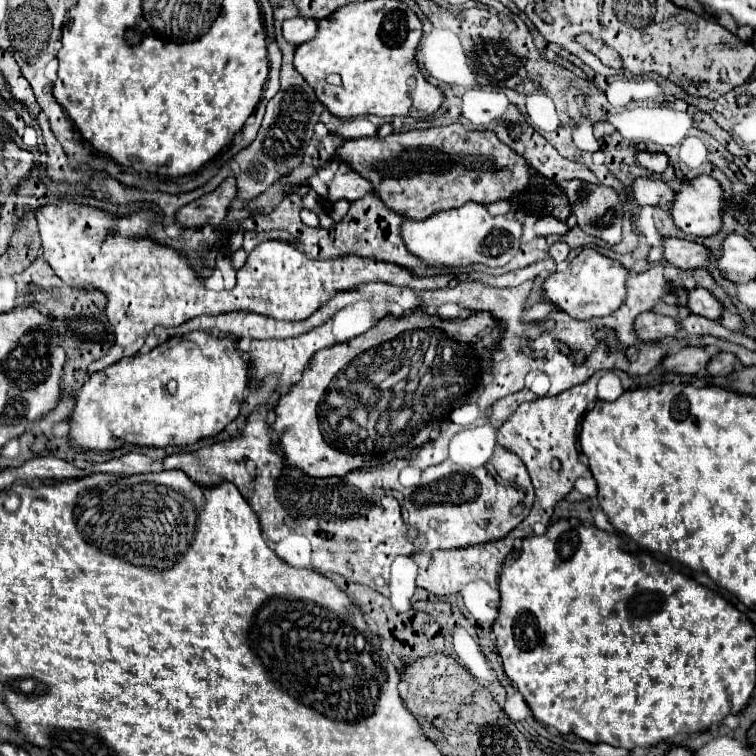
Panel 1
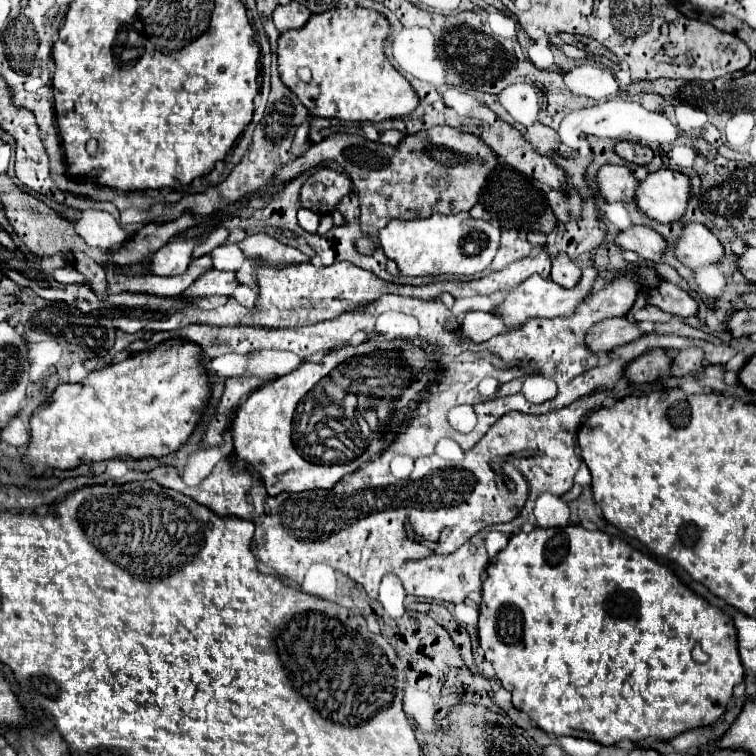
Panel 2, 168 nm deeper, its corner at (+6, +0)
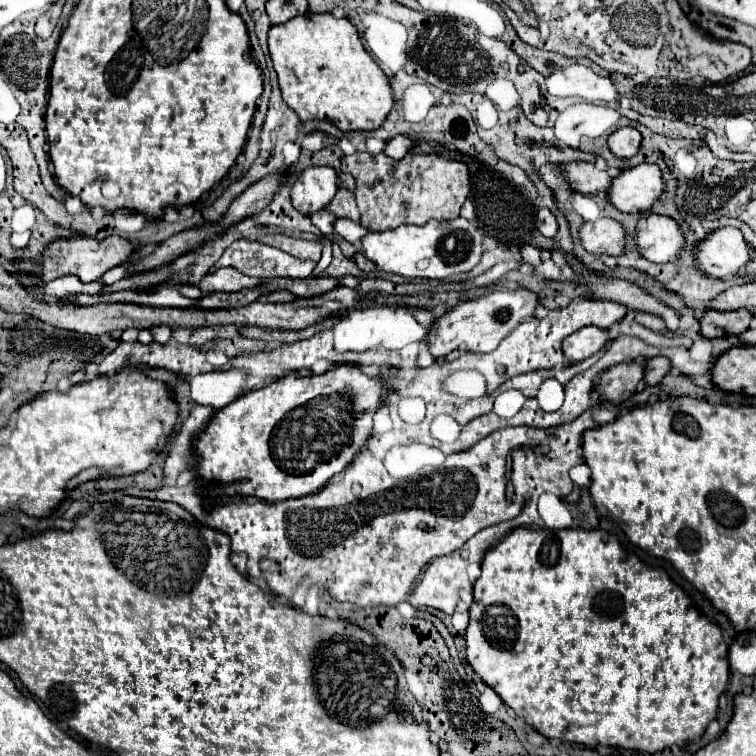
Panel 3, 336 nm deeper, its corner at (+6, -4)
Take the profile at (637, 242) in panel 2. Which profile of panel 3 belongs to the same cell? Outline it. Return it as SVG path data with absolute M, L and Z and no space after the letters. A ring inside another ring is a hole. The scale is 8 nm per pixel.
M596 219L596 221L584 221L578 229L580 243L588 253L594 255L612 255L618 257L624 249L626 231L622 225L618 225L614 219Z

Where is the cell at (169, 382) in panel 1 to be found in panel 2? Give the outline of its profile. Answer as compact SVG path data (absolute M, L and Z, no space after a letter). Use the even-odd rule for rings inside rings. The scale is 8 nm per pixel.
M170 339L166 343L160 343L158 347L154 347L154 351L140 351L140 353L134 353L132 357L128 357L126 361L122 363L114 363L114 365L108 365L104 369L98 369L98 371L90 371L88 377L80 383L66 383L66 385L60 385L54 393L52 393L52 399L50 403L46 403L44 407L36 409L32 419L30 419L30 447L24 455L24 461L28 465L32 465L34 473L36 475L42 475L48 467L52 469L74 469L78 467L80 463L90 463L90 461L104 461L104 459L118 459L118 457L132 457L132 459L144 459L144 457L164 457L164 455L170 455L174 453L178 447L182 447L188 437L192 435L192 431L196 429L196 425L202 421L202 415L208 407L212 399L212 383L210 383L210 375L202 363L202 349L192 343L192 341L186 341L186 339Z

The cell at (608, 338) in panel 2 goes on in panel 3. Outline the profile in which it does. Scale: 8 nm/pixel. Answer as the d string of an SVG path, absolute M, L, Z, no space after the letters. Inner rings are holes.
M582 327L562 341L562 353L572 361L584 361L586 357L598 353L608 343L608 331L598 327Z

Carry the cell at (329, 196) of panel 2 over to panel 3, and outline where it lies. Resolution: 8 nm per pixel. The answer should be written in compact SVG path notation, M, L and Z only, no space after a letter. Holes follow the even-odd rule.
M306 167L294 181L290 197L294 209L312 215L324 209L336 191L336 171L332 167Z

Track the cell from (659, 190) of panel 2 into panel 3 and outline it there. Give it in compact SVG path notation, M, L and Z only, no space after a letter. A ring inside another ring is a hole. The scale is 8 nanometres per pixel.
M640 163L612 179L608 201L622 213L644 213L664 191L664 179L656 165Z

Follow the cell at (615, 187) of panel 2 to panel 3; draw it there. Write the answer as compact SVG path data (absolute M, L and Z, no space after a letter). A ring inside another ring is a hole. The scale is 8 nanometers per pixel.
M586 161L564 163L564 171L566 171L570 187L578 193L584 193L584 195L606 193L608 185L612 181L608 171L600 171L592 163L586 163Z

